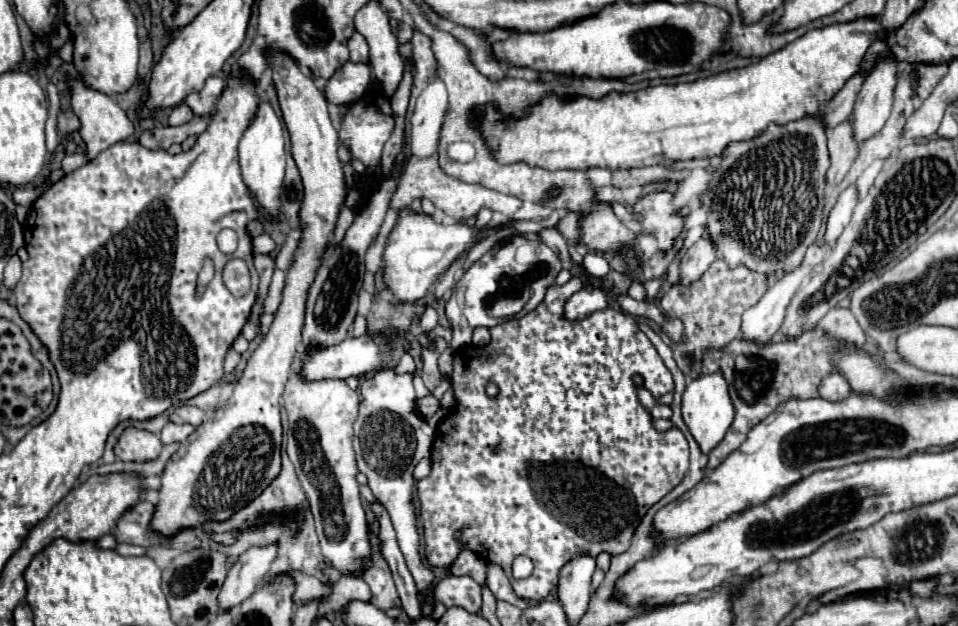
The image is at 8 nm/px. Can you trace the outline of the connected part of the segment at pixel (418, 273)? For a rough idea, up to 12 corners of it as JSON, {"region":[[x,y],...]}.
{"region":[[400,212],[386,284],[416,302],[474,246],[466,222]]}

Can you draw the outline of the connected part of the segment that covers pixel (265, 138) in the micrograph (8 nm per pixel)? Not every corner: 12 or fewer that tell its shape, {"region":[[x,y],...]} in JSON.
{"region":[[268,102],[238,152],[244,184],[276,220],[284,130]]}

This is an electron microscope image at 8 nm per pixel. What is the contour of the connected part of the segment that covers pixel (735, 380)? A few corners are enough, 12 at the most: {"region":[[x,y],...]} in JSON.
{"region":[[848,308],[800,338],[706,352],[736,408],[706,470],[792,398],[816,398],[840,344],[864,346]]}

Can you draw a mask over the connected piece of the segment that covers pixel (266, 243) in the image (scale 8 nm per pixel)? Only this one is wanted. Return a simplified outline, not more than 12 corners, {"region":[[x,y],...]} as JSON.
{"region":[[268,234],[252,239],[255,254],[269,254],[276,243]]}

